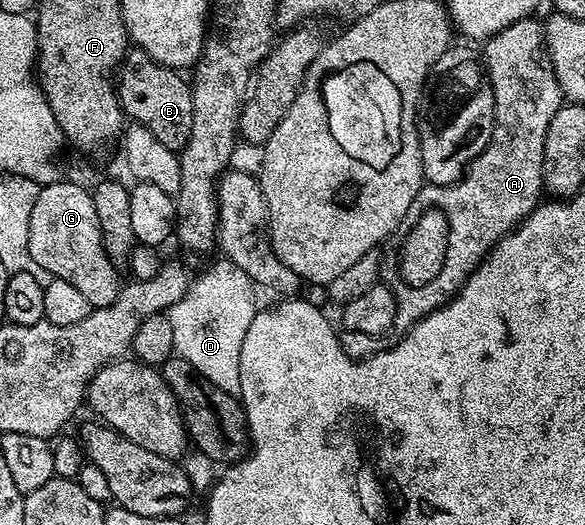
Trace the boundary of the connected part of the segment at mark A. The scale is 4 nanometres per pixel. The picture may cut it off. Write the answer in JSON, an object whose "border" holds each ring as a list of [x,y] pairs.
{"border":[[[534,16],[521,18],[485,43],[484,69],[494,93],[494,131],[484,152],[474,158],[462,177],[454,183],[458,190],[453,186],[442,186],[442,194],[438,194],[438,202],[446,202],[442,214],[445,215],[450,229],[448,252],[444,268],[440,268],[432,288],[414,288],[409,291],[410,310],[414,316],[425,316],[445,306],[481,266],[494,246],[511,230],[518,229],[523,220],[543,201],[544,136],[548,136],[548,124],[552,124],[552,116],[556,116],[556,112],[564,104],[564,99],[544,45],[543,23],[538,23],[536,19]]]}

